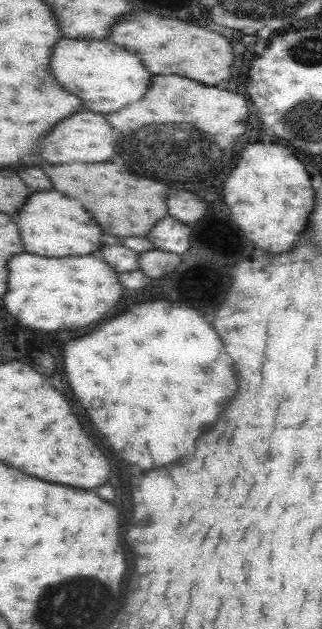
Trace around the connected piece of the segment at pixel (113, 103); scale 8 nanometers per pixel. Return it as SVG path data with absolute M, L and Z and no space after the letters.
M57 39L49 55L49 73L67 93L81 99L85 109L95 113L117 111L125 103L141 99L149 85L147 71L131 53L95 39Z

